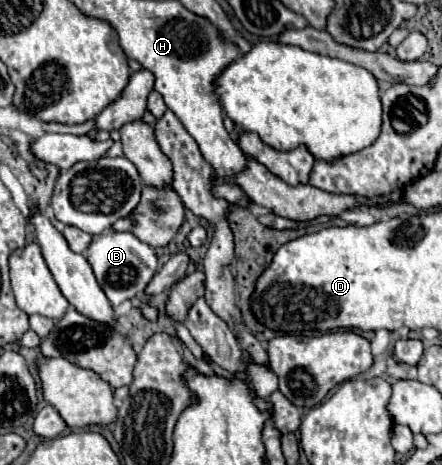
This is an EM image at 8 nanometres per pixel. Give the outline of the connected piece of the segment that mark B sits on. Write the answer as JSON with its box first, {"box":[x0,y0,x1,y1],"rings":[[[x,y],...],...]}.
{"box":[86,231,158,305],"rings":[[[106,231],[92,239],[90,247],[86,249],[86,259],[92,265],[92,271],[96,275],[98,285],[106,293],[108,301],[112,305],[120,305],[126,299],[142,295],[148,281],[152,279],[158,259],[154,255],[154,249],[146,243],[142,243],[134,233],[130,231]]]}

